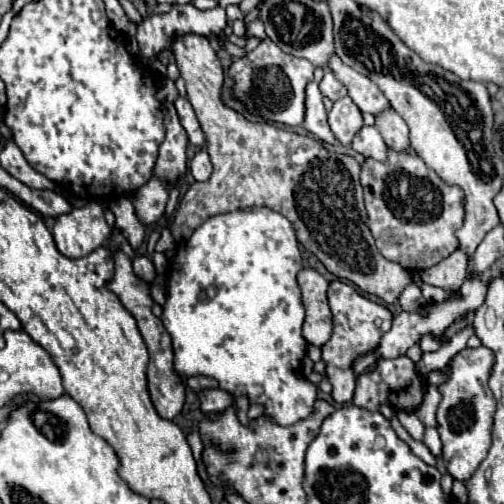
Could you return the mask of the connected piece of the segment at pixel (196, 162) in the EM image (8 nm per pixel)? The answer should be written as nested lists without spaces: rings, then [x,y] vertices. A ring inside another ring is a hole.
[[[199,151],[191,161],[191,173],[193,173],[195,181],[207,181],[211,171],[213,171],[213,167],[211,167],[207,151]]]

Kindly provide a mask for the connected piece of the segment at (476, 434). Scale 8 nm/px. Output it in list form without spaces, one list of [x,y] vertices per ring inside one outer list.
[[[487,347],[463,349],[451,359],[451,379],[439,387],[443,401],[437,409],[437,431],[443,441],[443,461],[453,479],[467,483],[473,471],[485,459],[491,447],[491,421],[495,411],[495,399],[487,385],[487,377],[493,367],[493,353]]]

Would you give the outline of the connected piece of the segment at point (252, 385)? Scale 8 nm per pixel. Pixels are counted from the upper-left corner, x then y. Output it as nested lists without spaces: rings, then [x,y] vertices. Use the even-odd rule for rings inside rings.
[[[253,207],[253,209],[237,209],[237,211],[231,211],[231,213],[209,217],[201,227],[197,227],[193,231],[189,241],[179,245],[177,255],[171,259],[169,269],[167,269],[167,301],[163,305],[161,321],[167,329],[167,333],[173,339],[173,351],[175,351],[173,369],[175,369],[175,373],[183,379],[193,377],[193,375],[209,375],[211,379],[217,379],[219,387],[233,395],[233,407],[237,407],[235,399],[245,395],[249,399],[249,405],[261,405],[263,415],[269,417],[277,425],[287,427],[287,425],[293,425],[301,419],[309,419],[313,415],[313,407],[315,407],[315,401],[317,401],[317,385],[307,381],[299,371],[301,361],[307,355],[307,341],[301,333],[301,327],[303,327],[303,321],[305,321],[305,307],[303,307],[301,289],[299,289],[299,283],[297,283],[297,273],[301,269],[303,269],[303,263],[301,263],[301,251],[299,251],[295,229],[281,213],[277,213],[269,207]]]

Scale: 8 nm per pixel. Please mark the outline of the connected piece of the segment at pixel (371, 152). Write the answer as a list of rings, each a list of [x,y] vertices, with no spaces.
[[[363,127],[355,135],[351,147],[367,159],[377,159],[381,163],[385,163],[385,159],[387,159],[387,145],[375,127]]]

